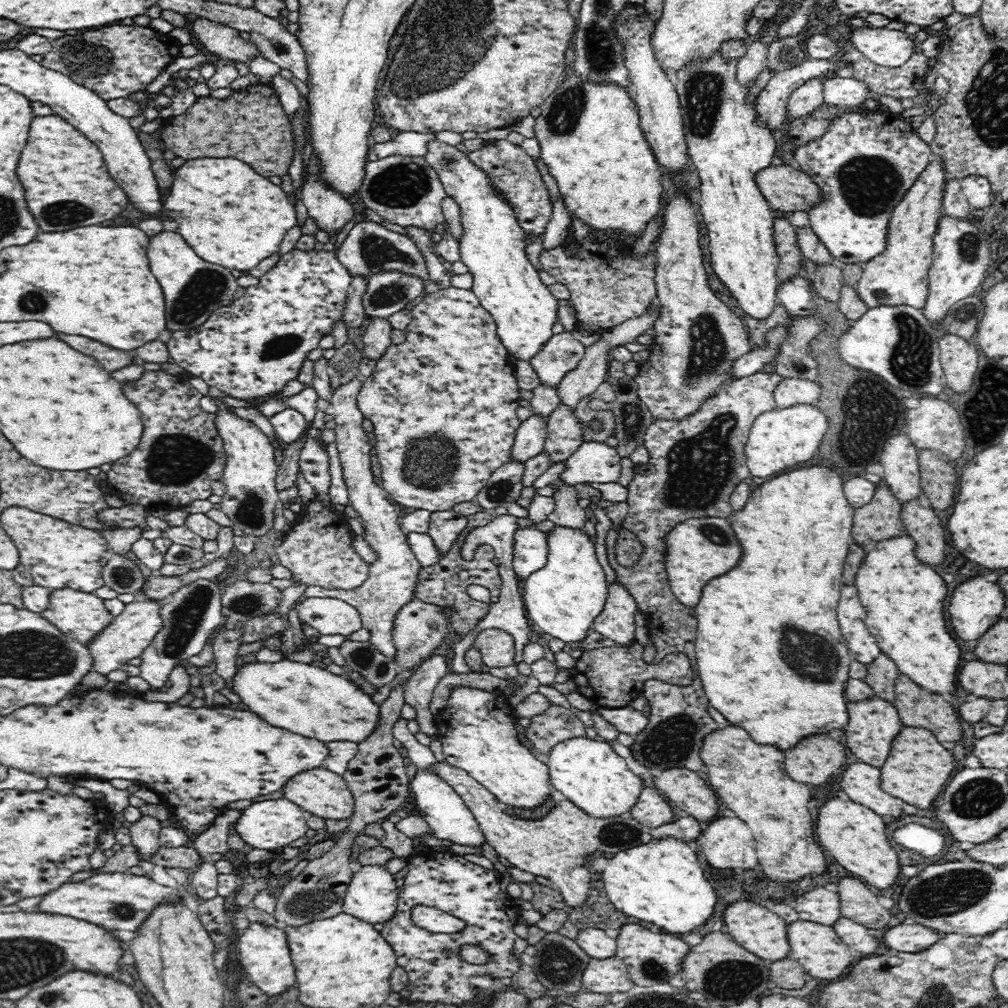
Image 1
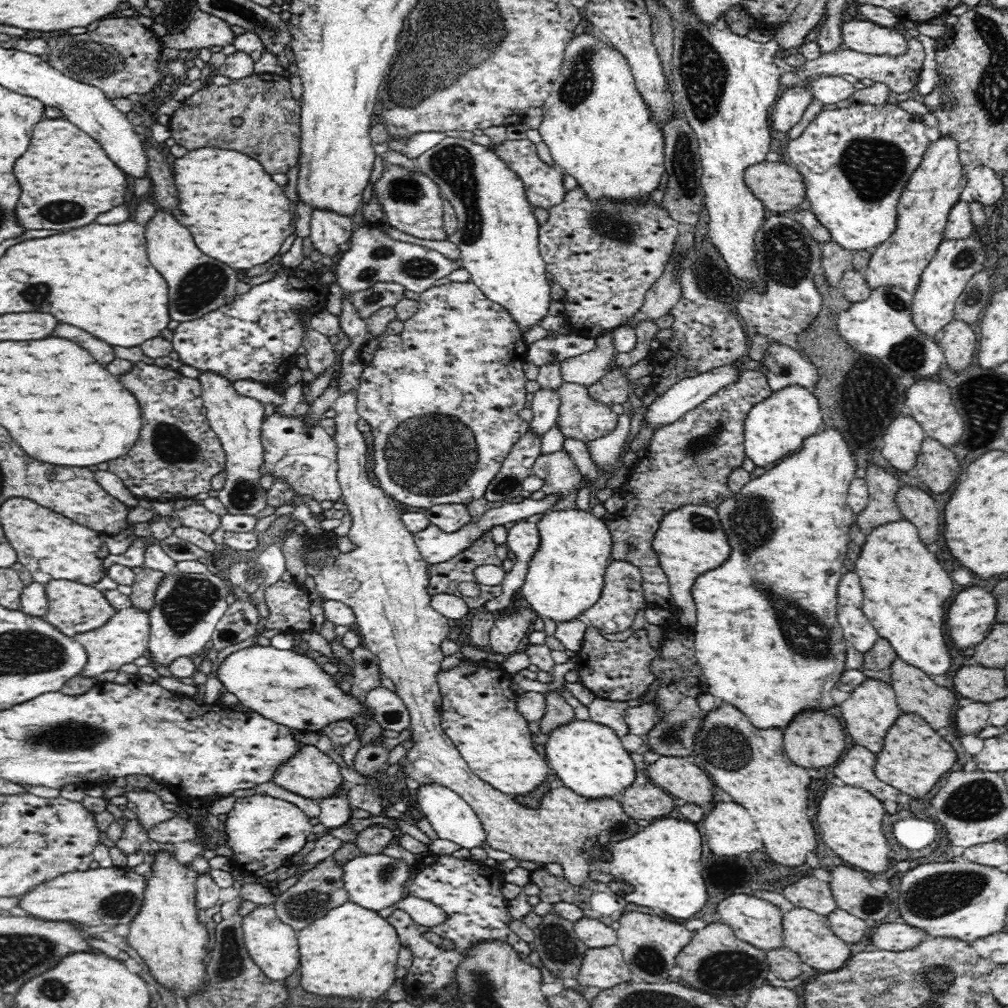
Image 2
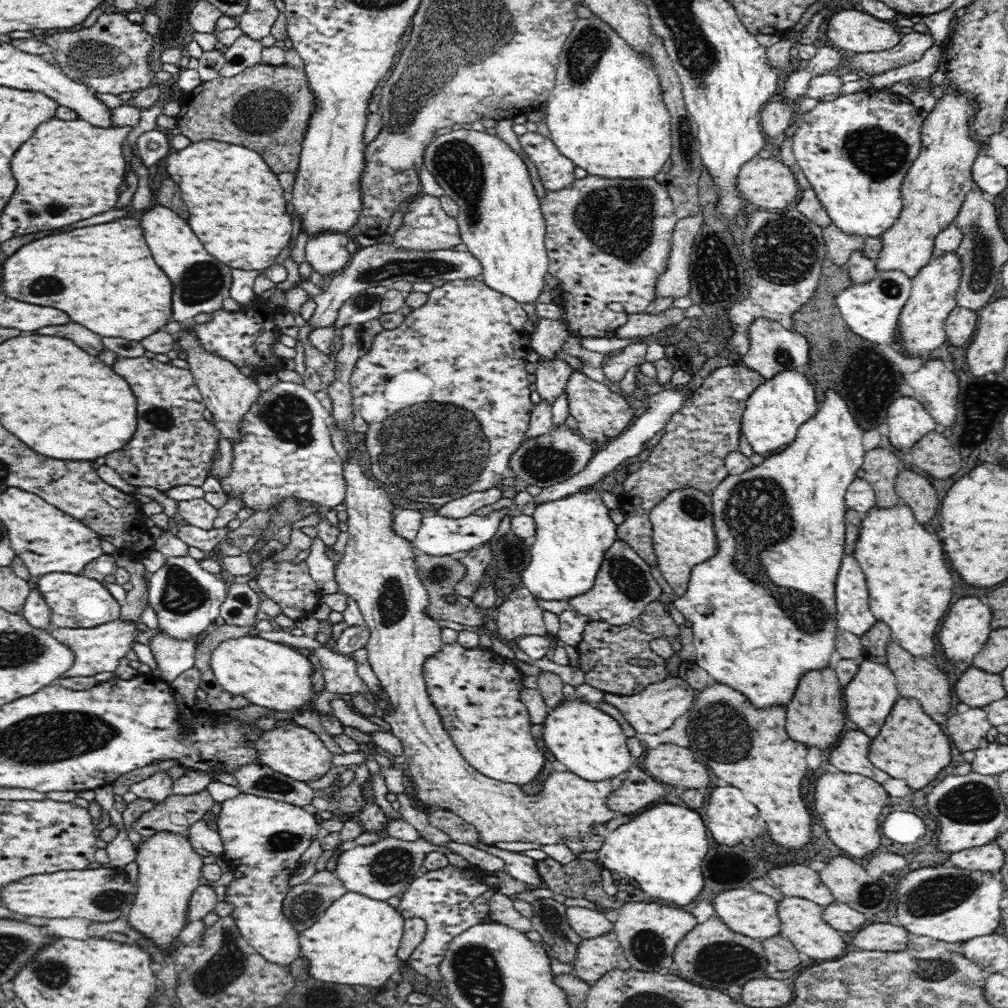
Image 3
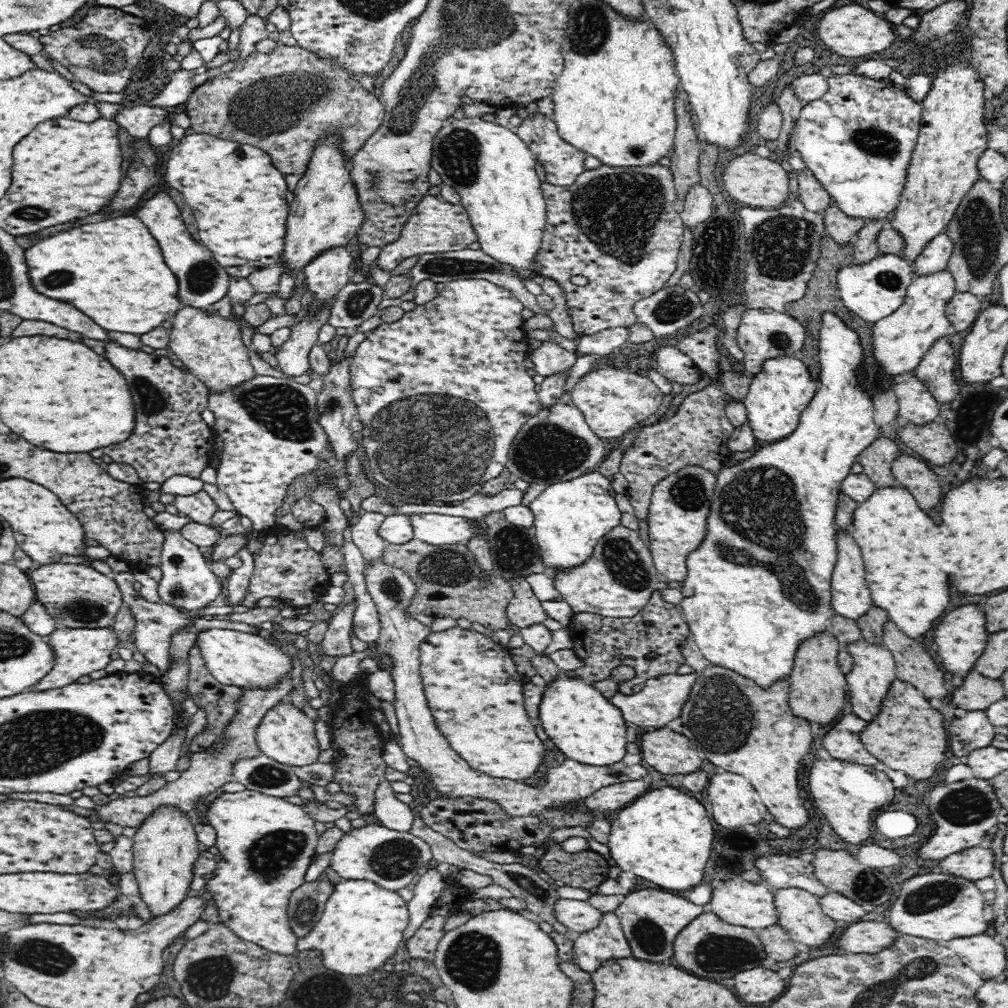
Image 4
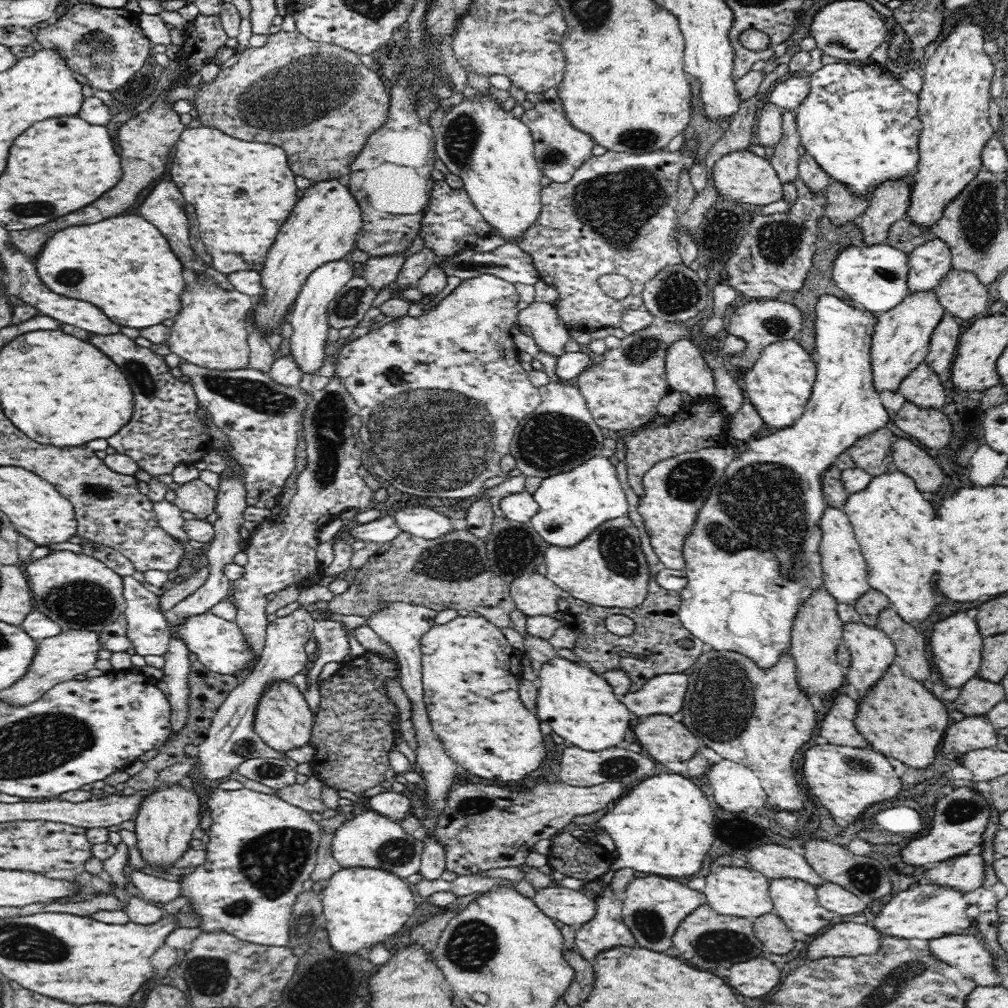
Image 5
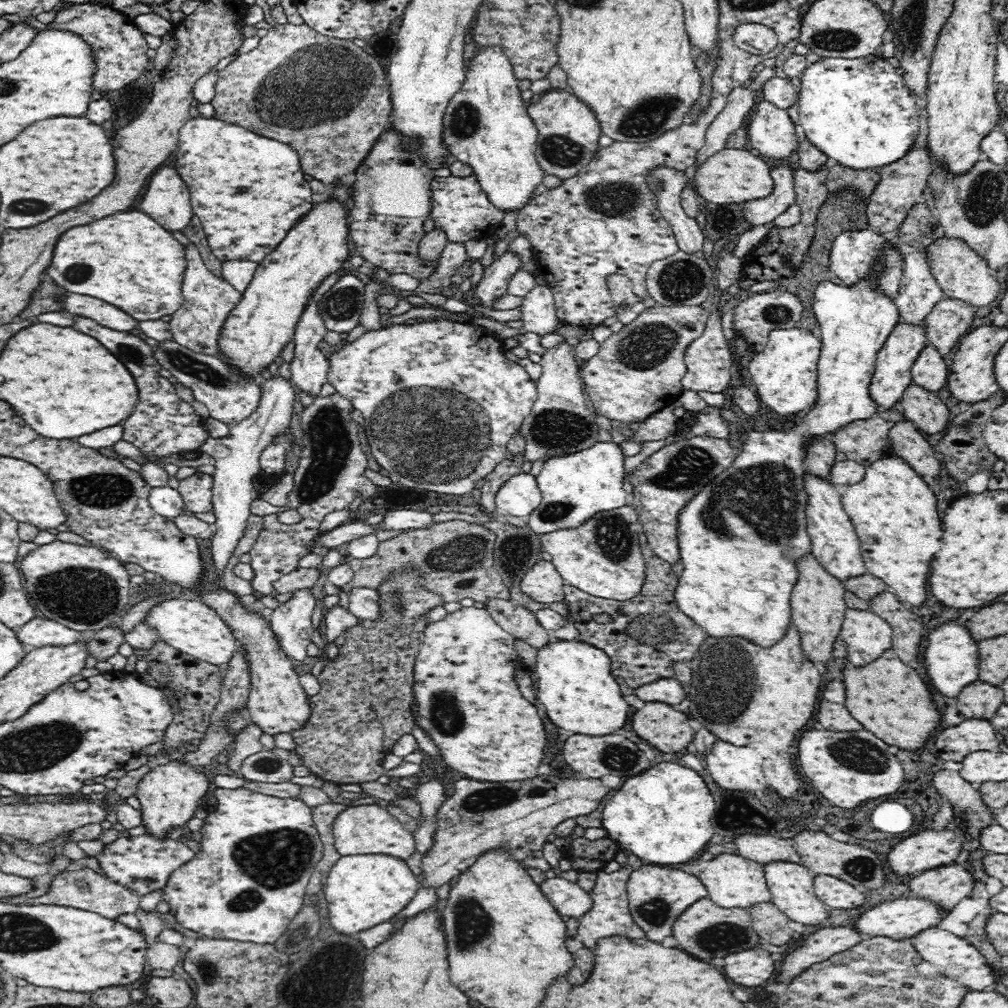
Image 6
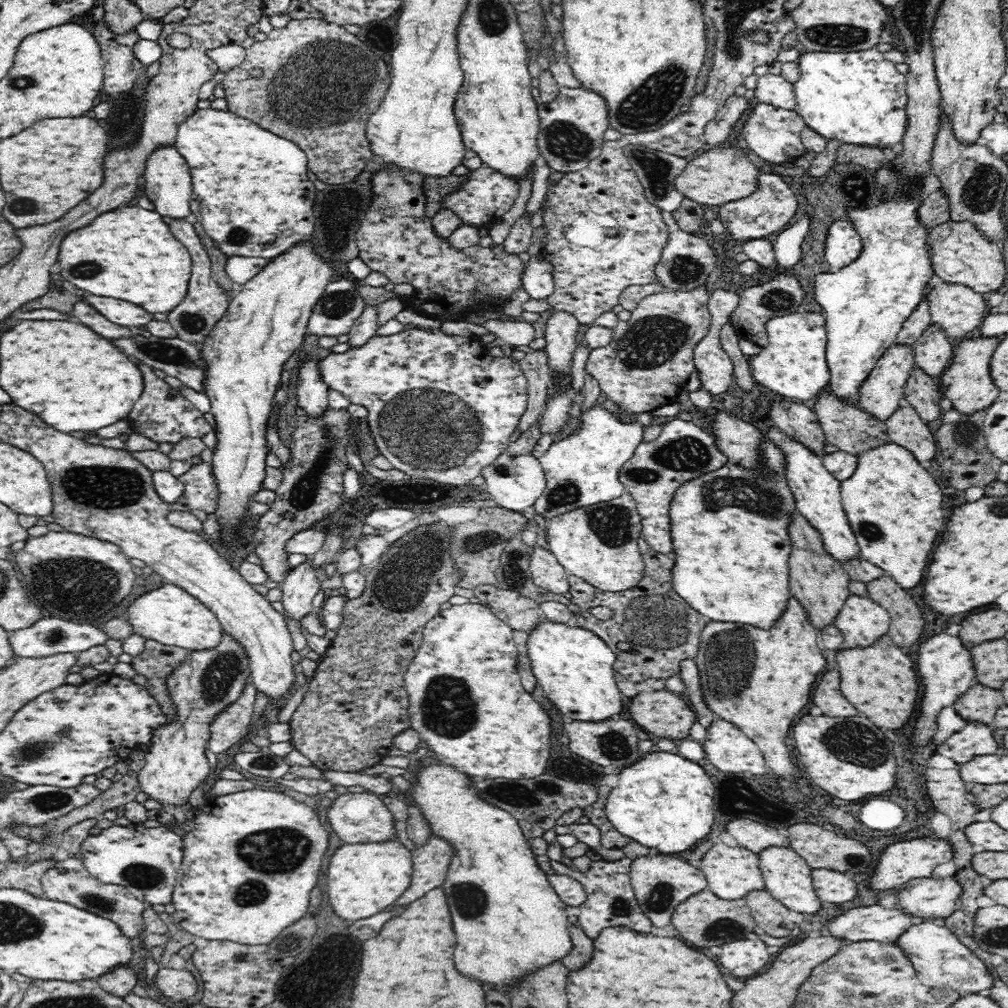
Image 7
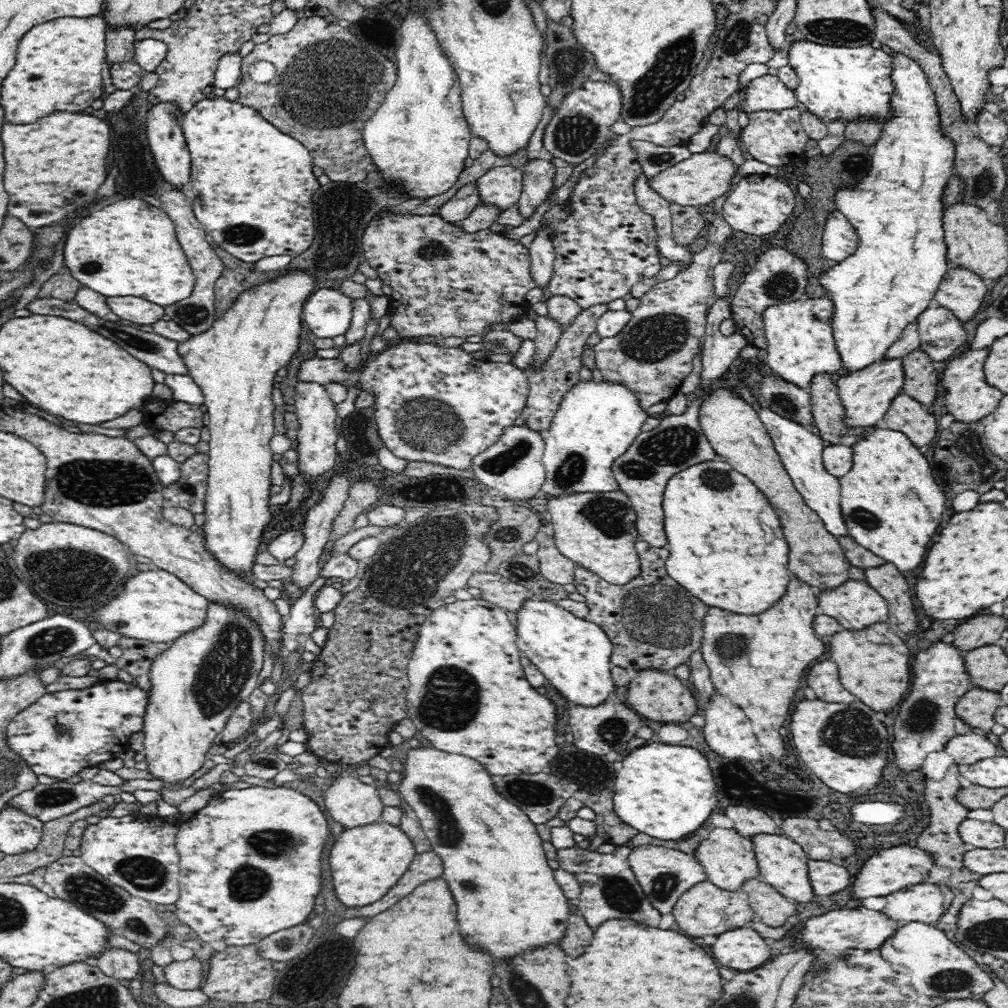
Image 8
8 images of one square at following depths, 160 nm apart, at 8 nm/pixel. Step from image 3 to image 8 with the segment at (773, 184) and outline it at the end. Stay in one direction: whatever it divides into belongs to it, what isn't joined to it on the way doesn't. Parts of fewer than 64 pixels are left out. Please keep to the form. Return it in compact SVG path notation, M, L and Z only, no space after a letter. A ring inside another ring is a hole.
M716 152L691 154L687 160L682 160L671 168L661 171L660 174L648 178L648 185L671 204L700 207L728 193L736 171L737 166L732 163L732 160Z

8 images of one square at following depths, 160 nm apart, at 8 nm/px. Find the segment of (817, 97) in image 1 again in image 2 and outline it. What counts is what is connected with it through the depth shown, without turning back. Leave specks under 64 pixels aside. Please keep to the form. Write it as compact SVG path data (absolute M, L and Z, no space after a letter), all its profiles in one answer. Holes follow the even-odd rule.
M800 87L786 89L770 112L771 129L778 133L788 133L802 120L806 108L813 100L812 92Z

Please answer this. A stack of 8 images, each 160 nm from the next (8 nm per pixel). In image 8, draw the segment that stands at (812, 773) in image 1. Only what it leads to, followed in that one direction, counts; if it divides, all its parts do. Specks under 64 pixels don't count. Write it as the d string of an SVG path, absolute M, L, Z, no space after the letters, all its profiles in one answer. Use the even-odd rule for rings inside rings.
M724 388L715 390L711 395L708 392L700 392L698 395L702 396L699 421L704 435L719 458L730 464L736 472L748 476L750 482L766 494L768 502L781 520L789 546L789 572L817 592L836 588L847 582L851 564L844 556L837 537L828 532L818 513L804 502L793 485L764 423L760 420L757 406L746 403Z

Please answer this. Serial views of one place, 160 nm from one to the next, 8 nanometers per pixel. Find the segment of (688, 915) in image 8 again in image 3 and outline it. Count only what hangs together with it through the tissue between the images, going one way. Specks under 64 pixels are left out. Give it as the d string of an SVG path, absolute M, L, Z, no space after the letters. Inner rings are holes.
M716 914L708 922L698 923L676 944L673 961L678 964L675 973L680 978L716 990L726 990L728 984L736 980L740 982L742 988L748 980L765 976L769 964L761 940L730 930L730 927Z

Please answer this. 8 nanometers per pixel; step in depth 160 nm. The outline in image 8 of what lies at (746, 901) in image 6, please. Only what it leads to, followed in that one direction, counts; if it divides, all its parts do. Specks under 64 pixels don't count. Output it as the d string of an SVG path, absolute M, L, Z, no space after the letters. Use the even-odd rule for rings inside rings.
M708 826L703 832L703 839L693 854L704 867L707 880L718 888L739 890L746 880L760 877L754 843L751 839L740 836L733 828Z

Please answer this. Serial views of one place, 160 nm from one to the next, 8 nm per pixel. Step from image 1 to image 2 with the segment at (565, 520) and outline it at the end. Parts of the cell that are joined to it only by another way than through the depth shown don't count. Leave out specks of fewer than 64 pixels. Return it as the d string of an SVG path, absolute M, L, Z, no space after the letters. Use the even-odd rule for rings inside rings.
M564 449L549 455L540 454L533 464L532 472L544 480L541 489L546 494L559 496L551 510L556 512L568 510L568 507L577 508L576 494L579 492L578 484L583 478Z

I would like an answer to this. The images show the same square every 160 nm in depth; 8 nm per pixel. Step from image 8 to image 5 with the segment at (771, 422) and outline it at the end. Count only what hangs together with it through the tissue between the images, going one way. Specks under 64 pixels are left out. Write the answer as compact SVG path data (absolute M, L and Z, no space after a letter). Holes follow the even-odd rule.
M826 506L818 527L822 533L818 552L822 555L823 586L836 599L838 604L856 605L864 592L868 592L871 586L866 576L866 562L860 543L855 539L854 529L847 514L840 508Z

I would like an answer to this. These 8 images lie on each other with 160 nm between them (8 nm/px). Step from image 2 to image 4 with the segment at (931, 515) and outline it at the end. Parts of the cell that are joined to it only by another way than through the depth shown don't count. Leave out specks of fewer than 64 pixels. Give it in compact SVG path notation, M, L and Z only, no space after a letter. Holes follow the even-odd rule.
M900 452L896 460L892 462L891 471L898 484L911 492L918 500L920 508L930 510L940 502L942 498L940 481L936 473L932 471L932 466L924 460Z

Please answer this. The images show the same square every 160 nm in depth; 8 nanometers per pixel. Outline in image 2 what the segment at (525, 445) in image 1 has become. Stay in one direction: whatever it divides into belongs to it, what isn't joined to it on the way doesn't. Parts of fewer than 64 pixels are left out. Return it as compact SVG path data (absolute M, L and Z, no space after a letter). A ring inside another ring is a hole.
M540 388L533 394L532 400L532 420L529 428L532 434L544 436L549 428L557 424L560 408L560 396L557 390L544 390Z

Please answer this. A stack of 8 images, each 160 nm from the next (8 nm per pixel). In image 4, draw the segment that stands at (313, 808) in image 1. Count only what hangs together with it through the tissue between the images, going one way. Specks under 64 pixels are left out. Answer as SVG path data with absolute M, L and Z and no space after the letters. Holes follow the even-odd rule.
M288 701L278 703L266 712L266 716L258 725L256 741L263 755L291 767L314 764L318 762L319 754L322 752L317 741L314 721Z

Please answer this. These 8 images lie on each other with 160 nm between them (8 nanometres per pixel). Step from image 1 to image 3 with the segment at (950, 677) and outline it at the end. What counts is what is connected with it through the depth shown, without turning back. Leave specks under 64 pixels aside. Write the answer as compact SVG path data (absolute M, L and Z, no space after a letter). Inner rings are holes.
M875 504L865 513L853 557L868 582L871 614L890 627L891 639L912 656L934 654L934 634L952 600L952 574L936 534L926 532L912 516L907 504L880 508Z

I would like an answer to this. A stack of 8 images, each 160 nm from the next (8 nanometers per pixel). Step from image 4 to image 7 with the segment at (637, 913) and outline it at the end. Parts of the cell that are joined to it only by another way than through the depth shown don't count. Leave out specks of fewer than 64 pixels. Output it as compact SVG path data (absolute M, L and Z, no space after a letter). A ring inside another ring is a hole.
M658 853L652 857L634 858L629 875L631 887L640 903L640 911L656 928L668 926L671 923L672 914L681 902L692 894L708 888L705 874L686 860L682 860L680 855Z

